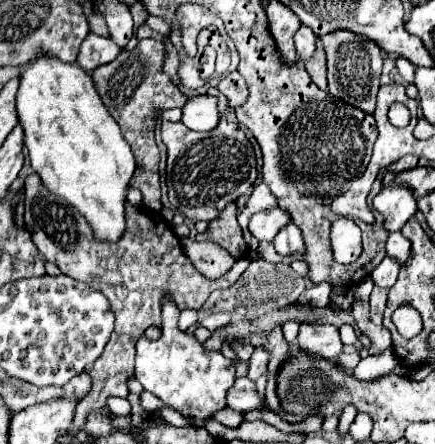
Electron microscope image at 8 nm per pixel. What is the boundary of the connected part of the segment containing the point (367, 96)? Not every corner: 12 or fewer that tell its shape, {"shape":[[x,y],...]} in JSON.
{"shape":[[353,32],[321,38],[329,92],[375,110],[381,50]]}

